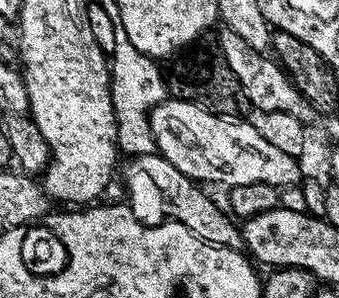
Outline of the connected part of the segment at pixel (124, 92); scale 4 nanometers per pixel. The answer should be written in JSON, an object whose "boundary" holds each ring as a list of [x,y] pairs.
{"boundary":[[[119,19],[112,22],[116,45],[109,53],[111,69],[111,101],[115,111],[115,125],[119,135],[119,151],[128,157],[146,156],[156,151],[155,140],[151,137],[151,109],[156,108],[168,99],[167,85],[163,79],[160,65],[152,57],[147,56],[125,34]]]}

